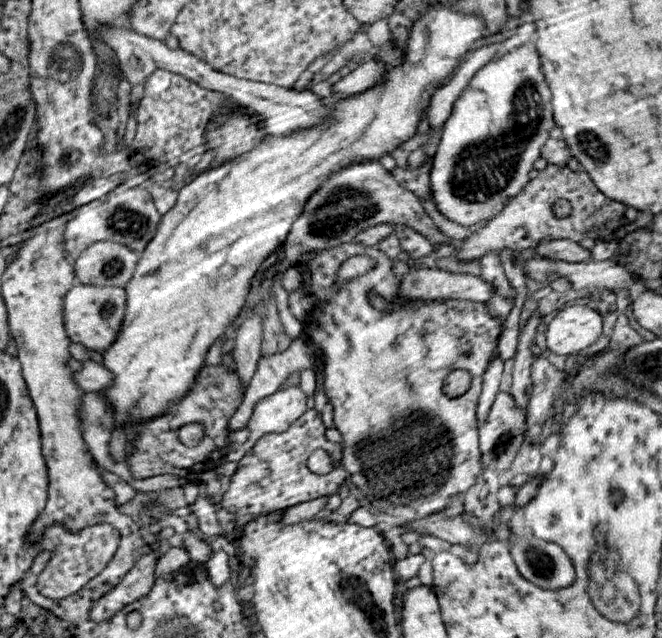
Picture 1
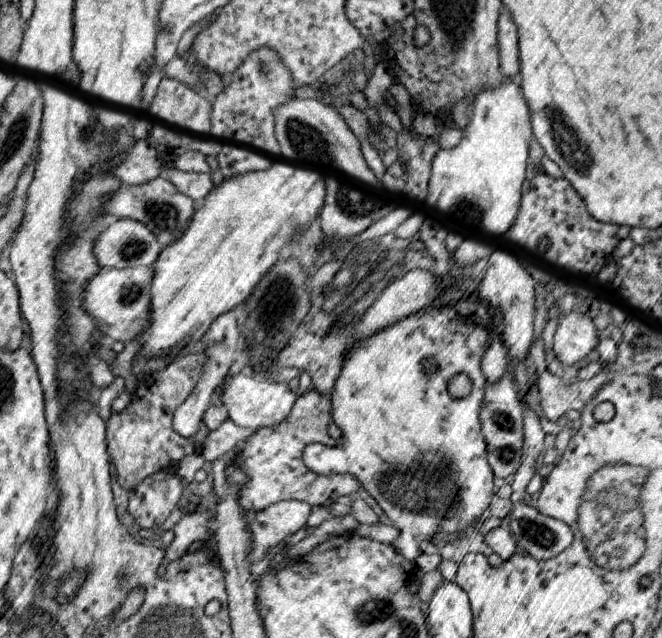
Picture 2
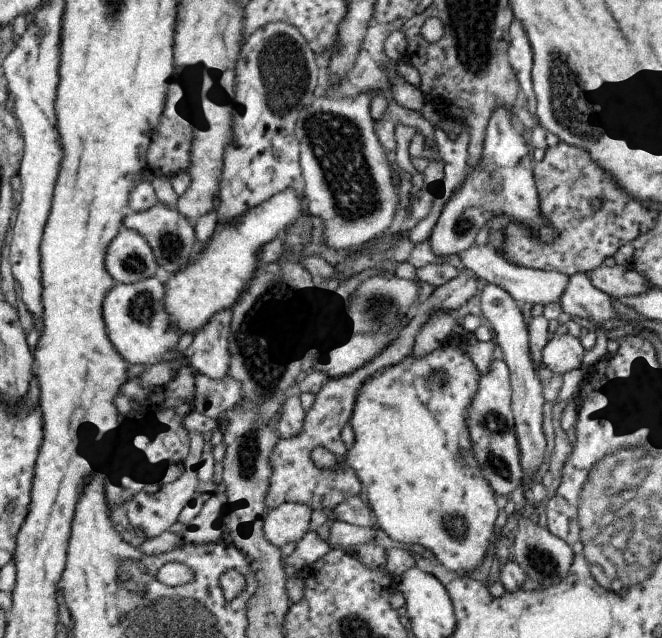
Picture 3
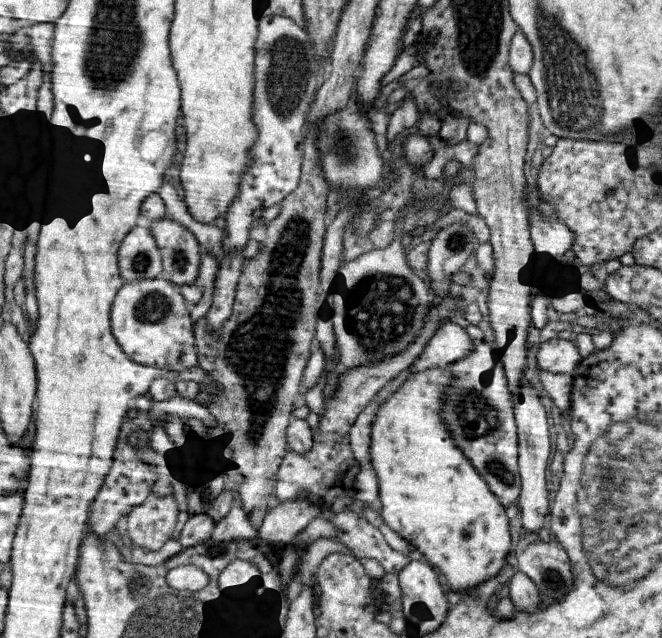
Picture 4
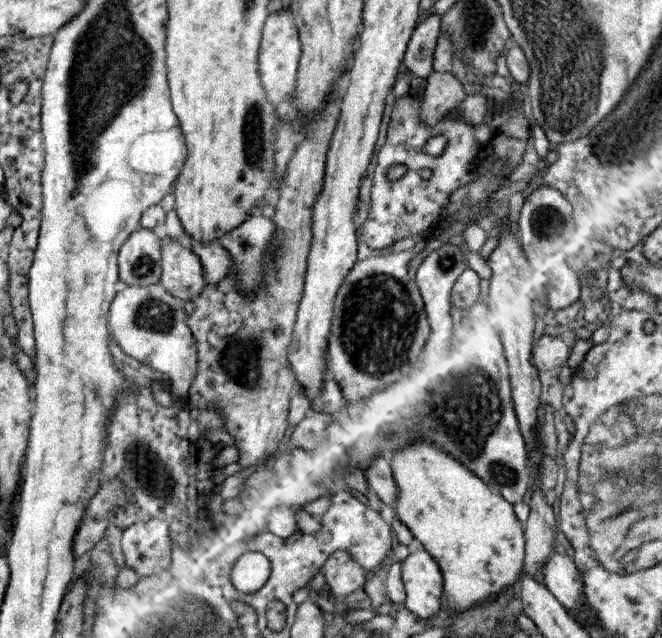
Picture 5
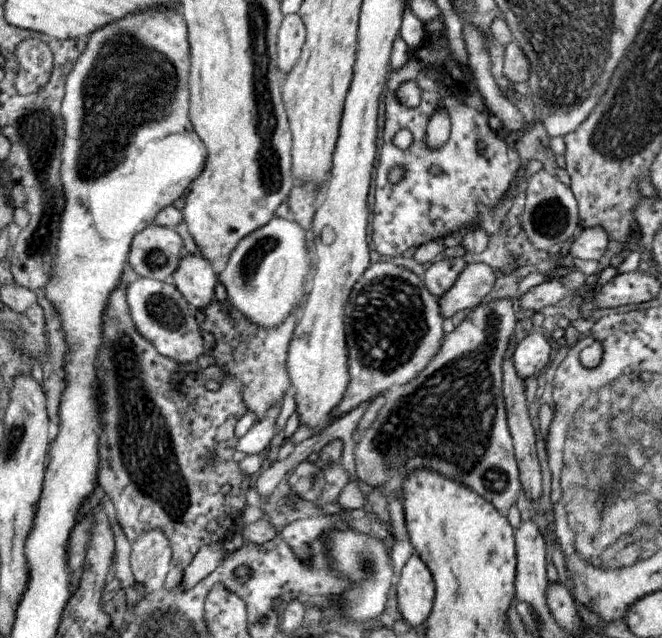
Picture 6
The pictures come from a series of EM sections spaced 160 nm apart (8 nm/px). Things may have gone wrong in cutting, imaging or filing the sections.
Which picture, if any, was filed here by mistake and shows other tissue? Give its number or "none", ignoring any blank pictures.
none

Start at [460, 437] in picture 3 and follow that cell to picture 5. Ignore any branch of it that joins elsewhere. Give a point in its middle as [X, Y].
[475, 538]

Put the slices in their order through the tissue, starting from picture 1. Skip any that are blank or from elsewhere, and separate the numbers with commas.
1, 2, 3, 4, 5, 6

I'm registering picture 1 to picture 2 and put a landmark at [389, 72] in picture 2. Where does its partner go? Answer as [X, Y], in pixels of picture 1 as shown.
[397, 58]

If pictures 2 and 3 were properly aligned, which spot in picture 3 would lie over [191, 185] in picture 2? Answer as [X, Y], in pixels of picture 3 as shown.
[184, 203]

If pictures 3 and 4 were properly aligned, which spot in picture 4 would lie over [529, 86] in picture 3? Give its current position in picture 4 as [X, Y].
[529, 86]

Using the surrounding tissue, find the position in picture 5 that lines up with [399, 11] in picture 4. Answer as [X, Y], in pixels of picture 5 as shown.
[393, 16]

